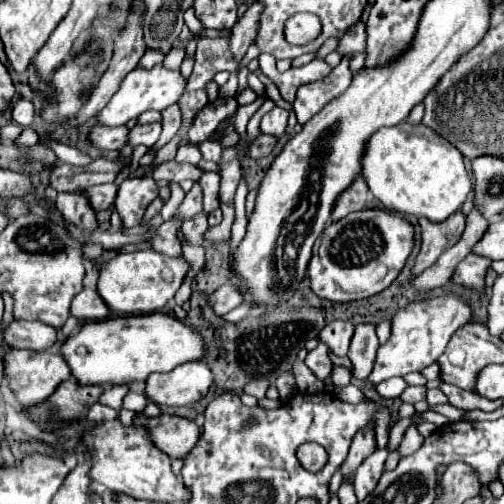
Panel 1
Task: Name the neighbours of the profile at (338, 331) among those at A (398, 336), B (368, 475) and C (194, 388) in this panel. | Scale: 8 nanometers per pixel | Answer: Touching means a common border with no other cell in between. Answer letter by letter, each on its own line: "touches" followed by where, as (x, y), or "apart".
A: apart
B: apart
C: apart

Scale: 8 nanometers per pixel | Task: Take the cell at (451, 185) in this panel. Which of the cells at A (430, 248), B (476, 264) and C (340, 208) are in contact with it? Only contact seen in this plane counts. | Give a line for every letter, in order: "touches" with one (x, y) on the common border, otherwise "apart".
A: touches (438, 221)
B: apart
C: touches (367, 186)

